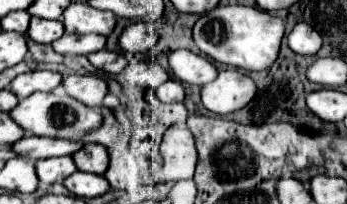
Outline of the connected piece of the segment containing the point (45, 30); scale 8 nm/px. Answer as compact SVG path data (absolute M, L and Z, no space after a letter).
M33 16L27 34L31 36L31 40L39 44L51 44L65 34L65 26L59 20L43 20L43 18Z

